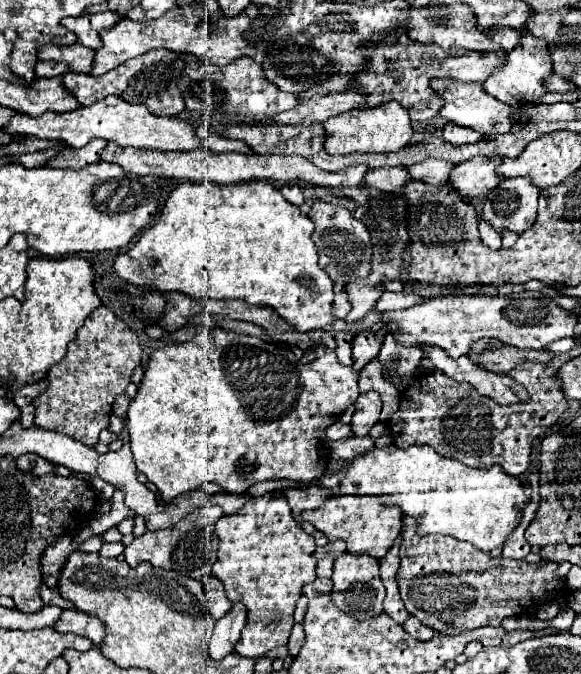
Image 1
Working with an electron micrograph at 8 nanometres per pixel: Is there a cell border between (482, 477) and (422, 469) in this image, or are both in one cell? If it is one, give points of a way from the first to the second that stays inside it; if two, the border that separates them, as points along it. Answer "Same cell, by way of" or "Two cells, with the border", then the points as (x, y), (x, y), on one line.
Same cell, by way of (451, 481)

